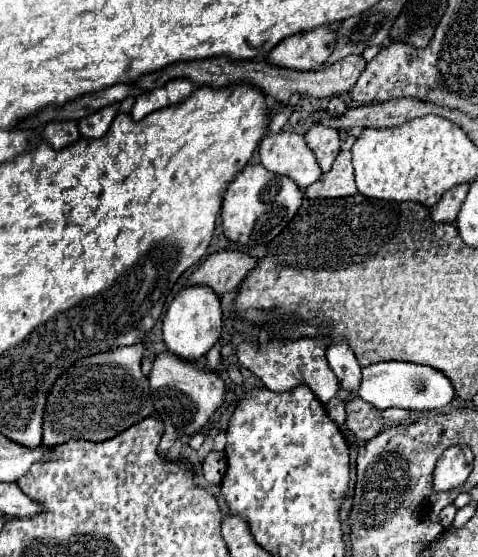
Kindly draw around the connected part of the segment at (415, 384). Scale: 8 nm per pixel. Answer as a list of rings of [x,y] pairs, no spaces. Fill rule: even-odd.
[[[384,360],[362,368],[362,382],[356,396],[374,406],[376,410],[408,408],[414,412],[422,412],[422,410],[438,410],[450,404],[454,400],[454,388],[450,380],[434,368],[400,360]]]

